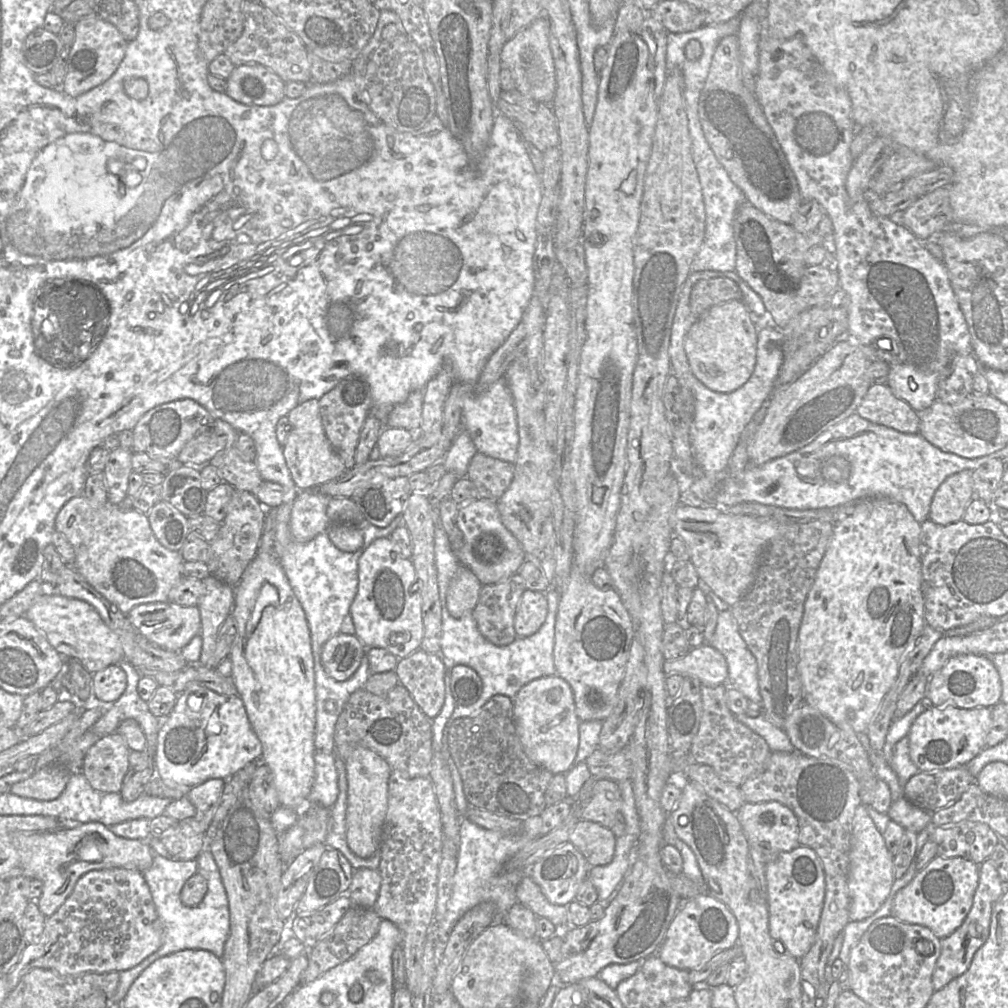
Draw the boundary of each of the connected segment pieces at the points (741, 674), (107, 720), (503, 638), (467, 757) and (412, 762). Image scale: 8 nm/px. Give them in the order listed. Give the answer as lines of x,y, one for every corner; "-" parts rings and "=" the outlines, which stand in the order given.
731,610
719,612
710,645
726,659
727,687
737,689
748,700
763,705
756,658
740,635
=
121,662
120,667
127,675
127,686
124,693
111,705
105,707
103,715
91,727
97,735
107,735
116,732
122,721
133,718
140,724
146,739
147,750
155,757
157,733
160,720
149,710
146,701
142,700
137,691
141,673
129,662
=
519,573
501,582
482,586
472,614
479,632
492,644
505,646
516,639
516,607
525,590
=
495,695
475,715
453,721
448,730
446,745
461,776
463,791
470,807
521,821
541,815
546,807
544,794
554,774
532,763
524,753
516,734
513,701
509,697
=
400,684
381,695
375,695
365,689
358,689
350,695
336,722
334,754
345,761
356,747
374,751
386,761
392,771
399,771
409,778
428,778
434,754
431,720
419,708
409,691

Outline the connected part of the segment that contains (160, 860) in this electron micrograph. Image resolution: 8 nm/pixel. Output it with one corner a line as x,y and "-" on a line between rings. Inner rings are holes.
203,850
196,860
180,861
154,853
150,868
142,872
147,882
155,908
162,925
160,948
135,967
120,971
118,986
110,999
119,1005
138,976
155,960
185,949
202,949
221,958
229,934
229,904
218,866
209,850
-
199,872
207,883
207,892
201,903
195,907
182,904
180,894
185,882

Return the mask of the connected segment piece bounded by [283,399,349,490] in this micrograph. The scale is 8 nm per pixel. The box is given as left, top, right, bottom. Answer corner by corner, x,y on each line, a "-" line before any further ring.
310,399
296,406
288,413
287,418
291,423
291,432
283,446
283,454
294,483
300,490
311,490
342,476
349,469
325,434
318,400

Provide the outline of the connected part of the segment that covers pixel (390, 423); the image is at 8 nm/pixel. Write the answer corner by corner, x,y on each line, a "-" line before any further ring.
423,392
410,393
406,401
392,408
383,423
384,428
401,428
411,432
419,432
423,405

